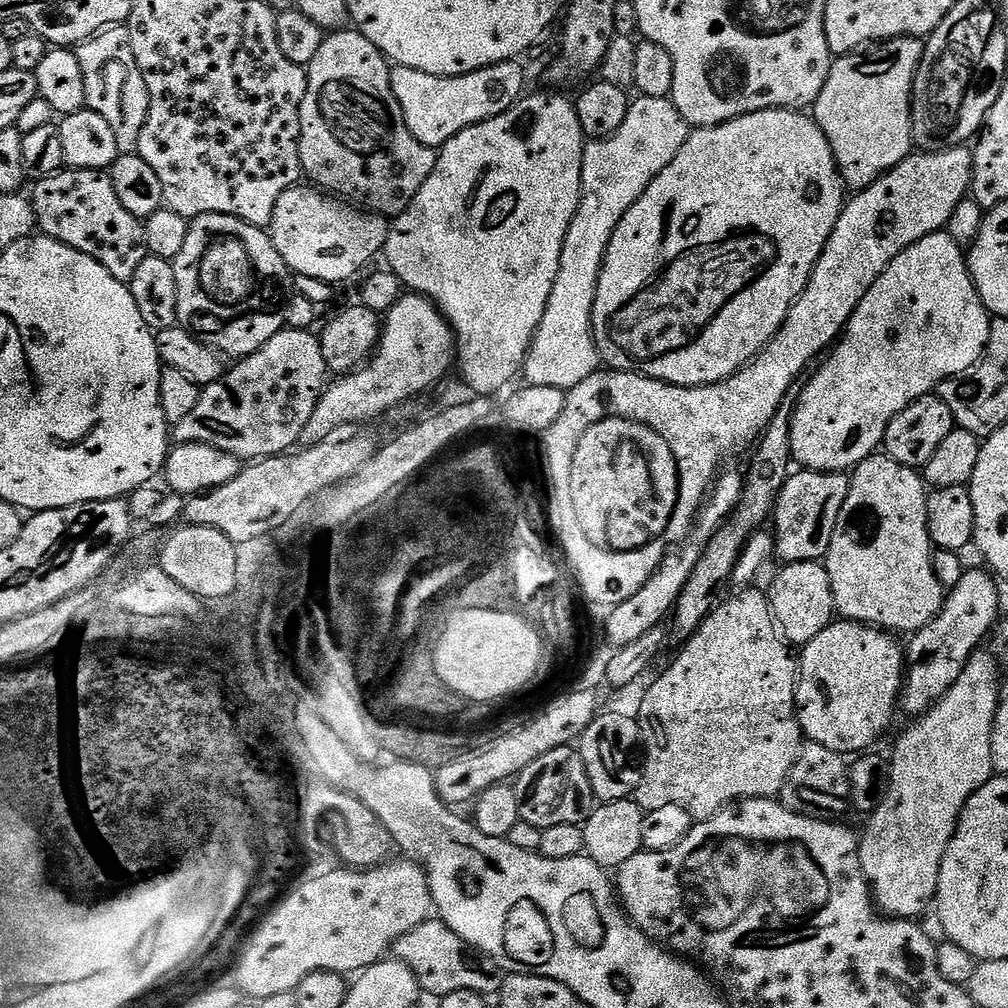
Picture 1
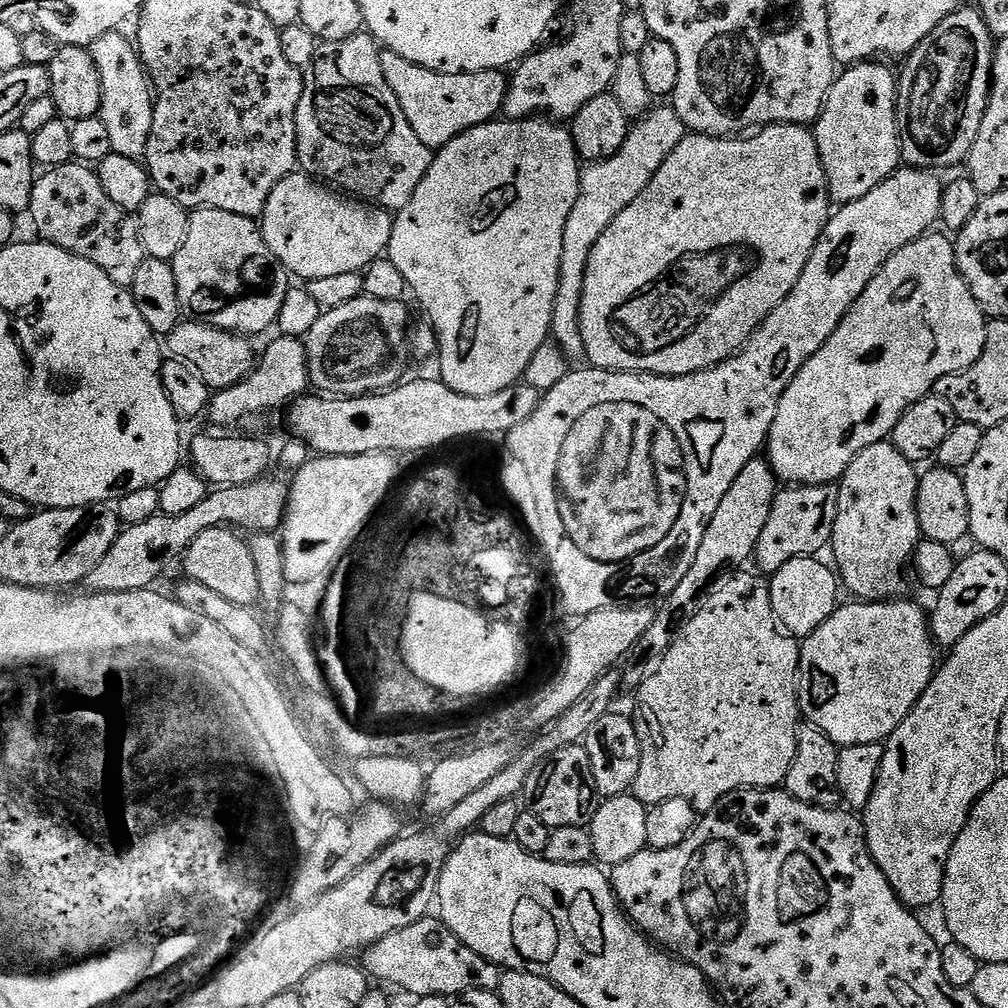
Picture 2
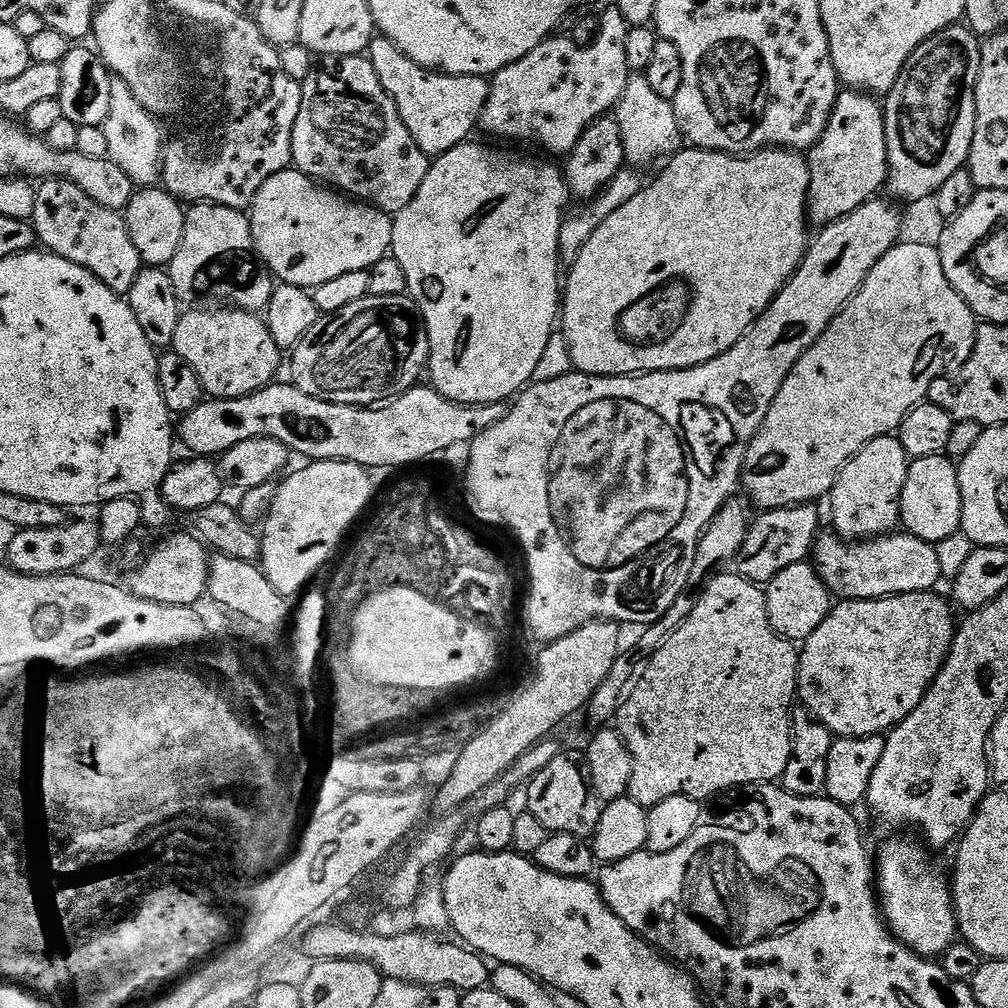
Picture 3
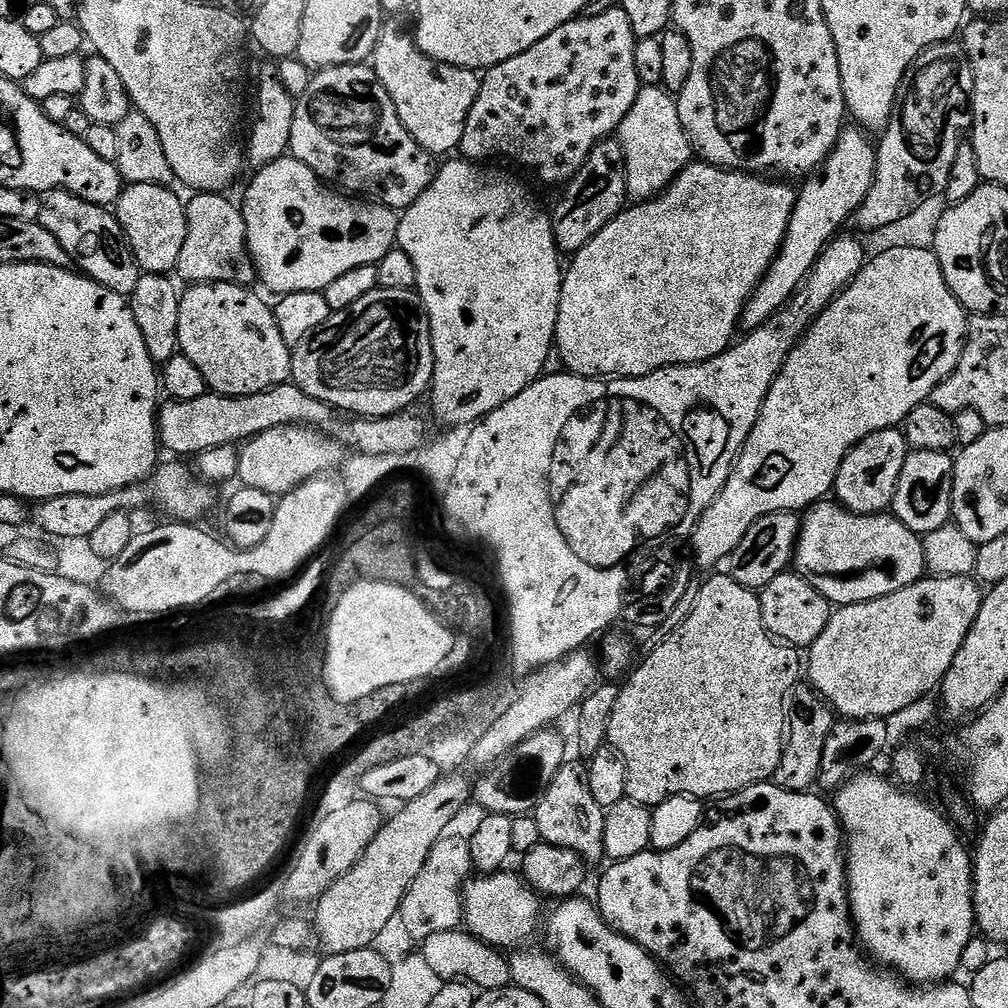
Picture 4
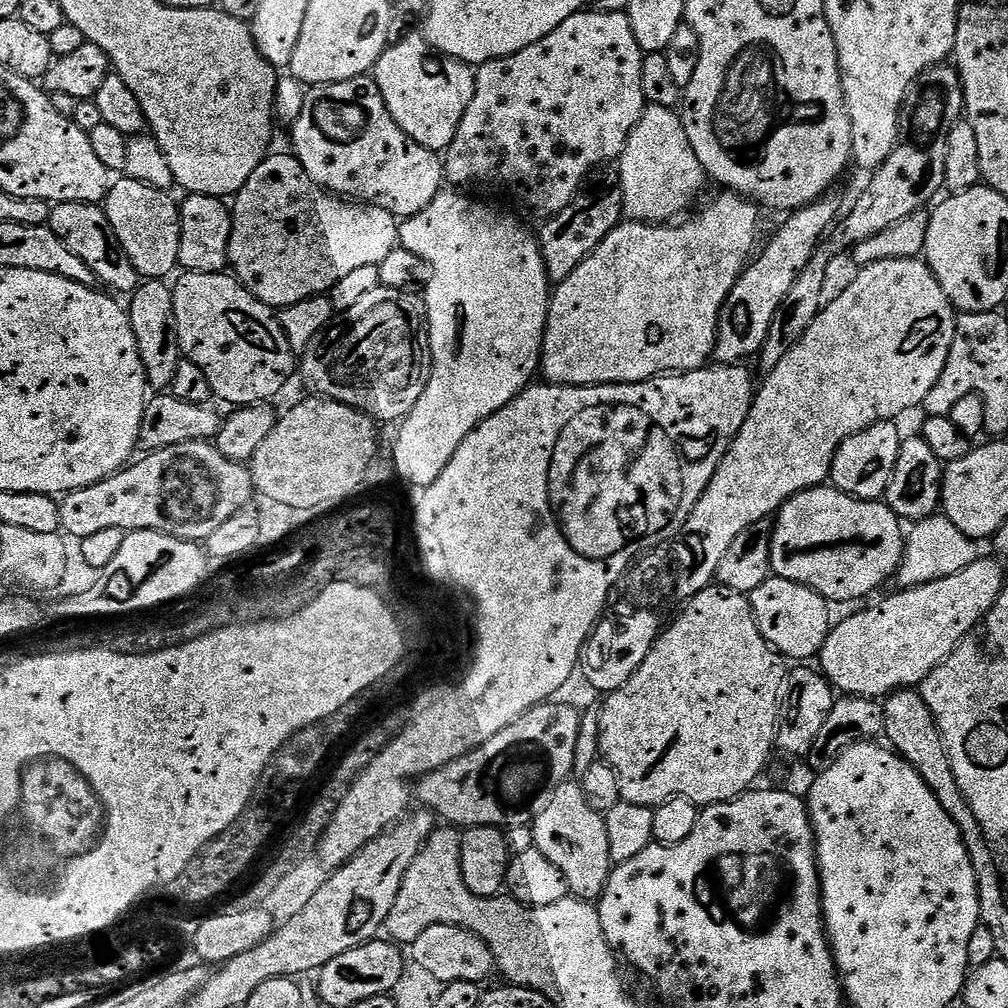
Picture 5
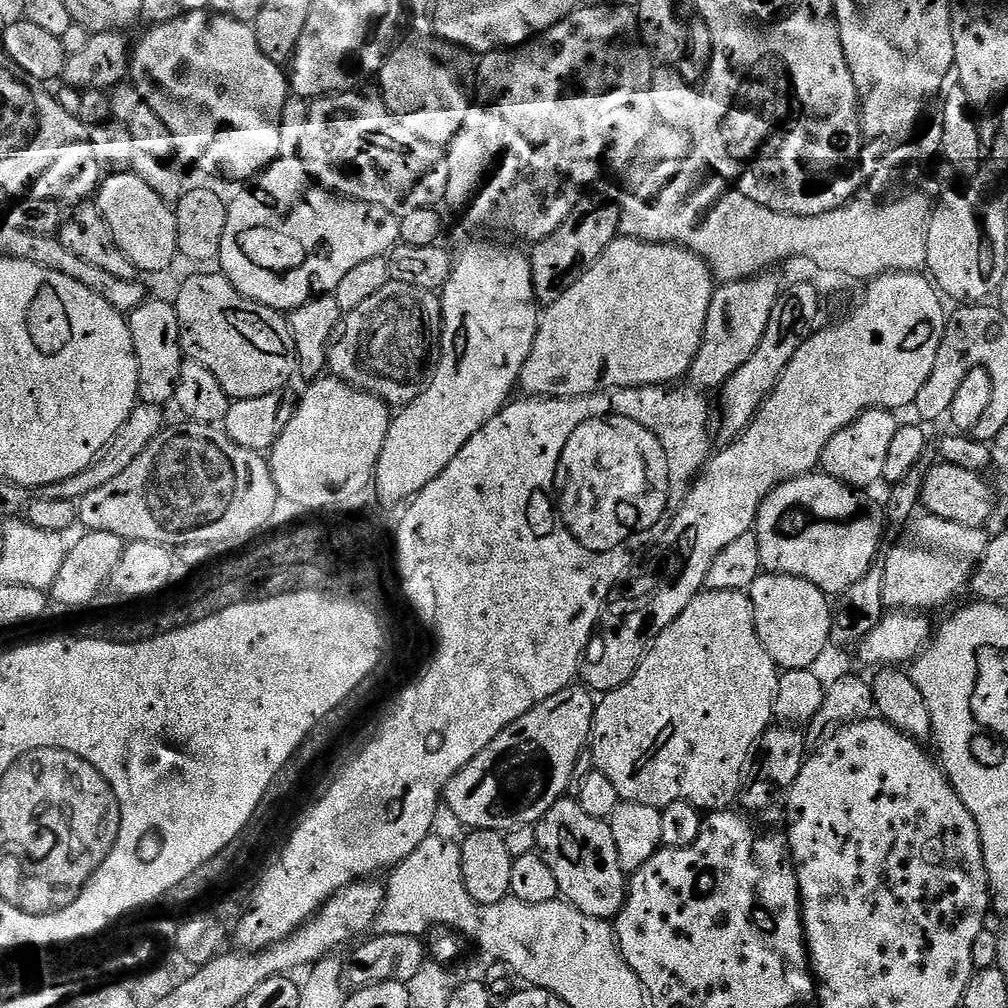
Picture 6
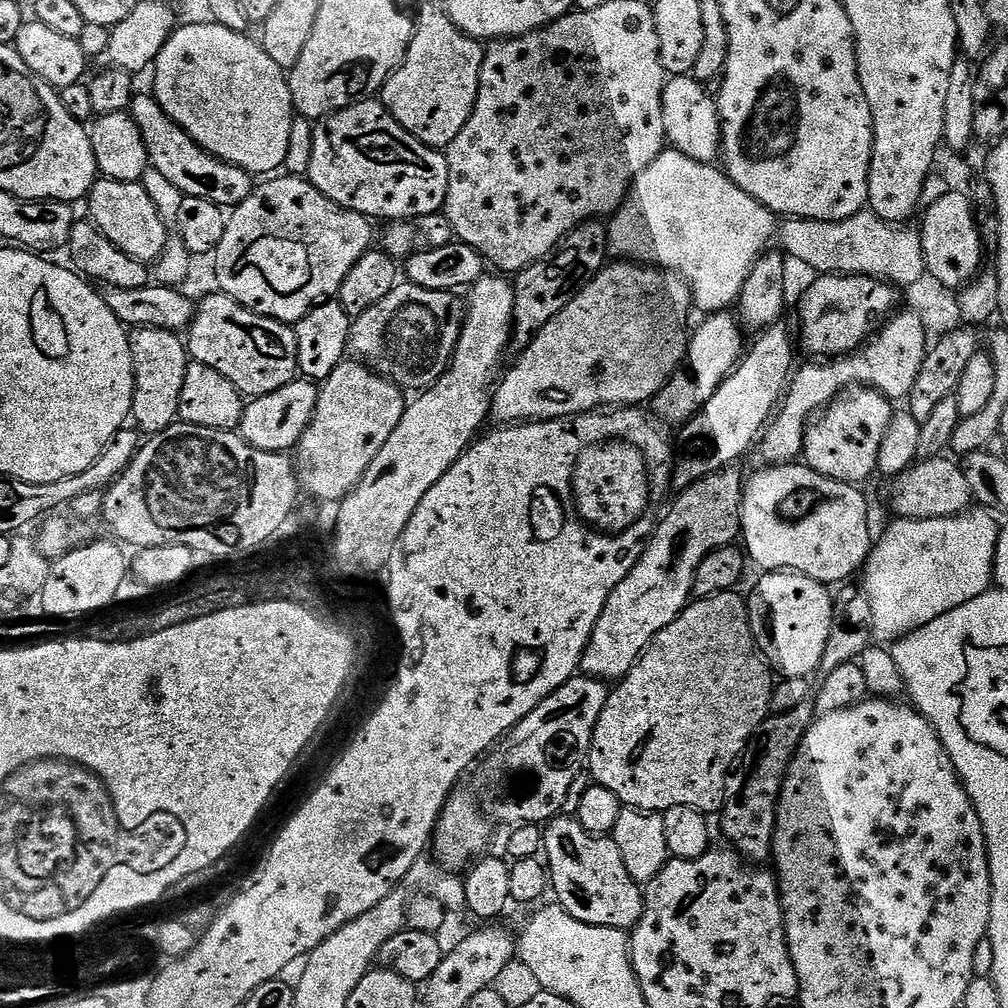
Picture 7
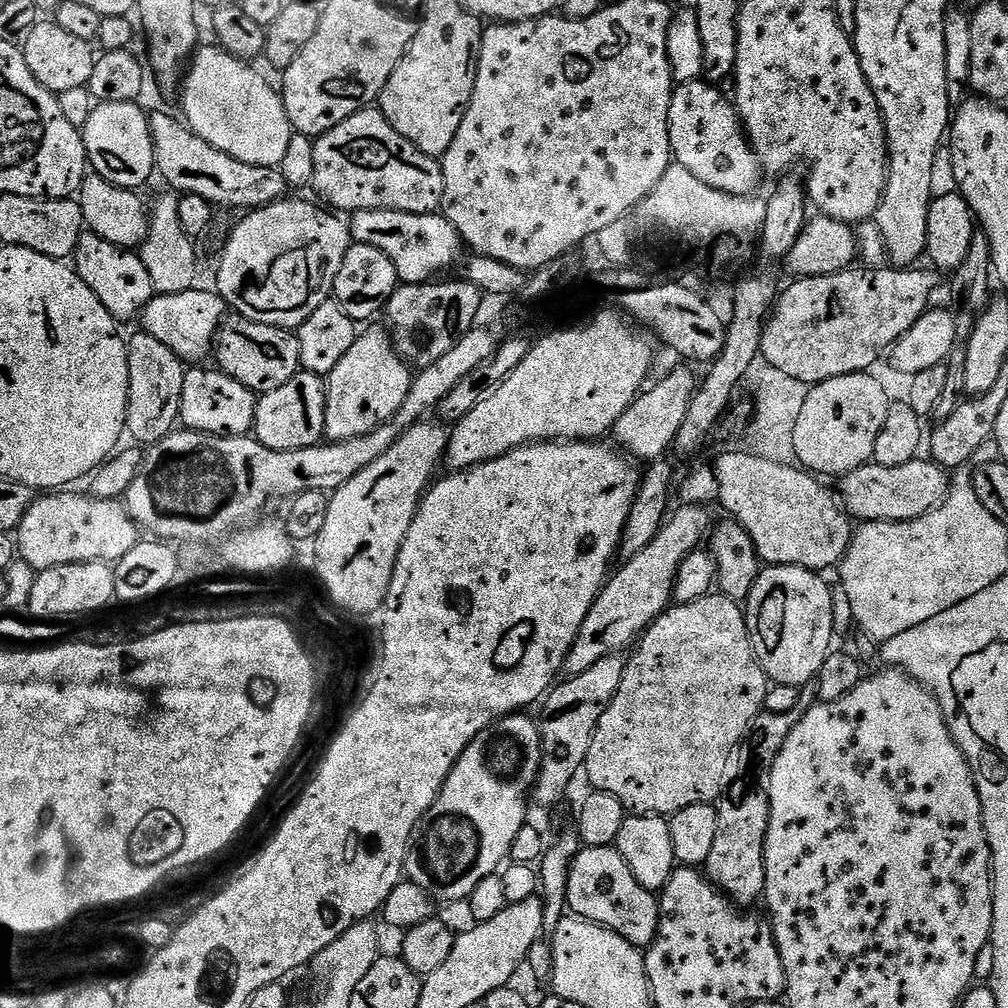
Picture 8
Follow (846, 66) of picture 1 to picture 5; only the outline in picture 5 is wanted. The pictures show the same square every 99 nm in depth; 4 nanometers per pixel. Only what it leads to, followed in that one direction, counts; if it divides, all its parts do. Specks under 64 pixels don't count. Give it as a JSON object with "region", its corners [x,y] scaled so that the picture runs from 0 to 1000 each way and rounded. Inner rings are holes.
{"region":[[[825,192],[818,193],[798,206],[789,207],[783,213],[786,215],[771,228],[770,235],[759,244],[758,251],[751,258],[749,255],[739,265],[728,288],[724,288],[717,308],[714,309],[708,353],[715,362],[733,362],[741,353],[749,354],[758,344],[768,312],[776,304],[780,292],[784,292],[788,276],[796,272],[796,264],[804,260],[804,256],[818,237],[819,231],[830,221],[834,210],[835,205],[833,206],[832,200]]]}

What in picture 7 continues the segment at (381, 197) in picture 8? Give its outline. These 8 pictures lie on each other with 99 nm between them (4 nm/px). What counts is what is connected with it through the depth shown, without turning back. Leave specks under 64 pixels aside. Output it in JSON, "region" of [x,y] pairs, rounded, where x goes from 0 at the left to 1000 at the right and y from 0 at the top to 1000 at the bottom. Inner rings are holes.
{"region":[[[366,97],[323,115],[312,127],[312,149],[308,153],[305,178],[316,190],[335,204],[351,208],[376,220],[409,220],[412,214],[436,211],[442,200],[444,156],[439,150],[426,147],[411,137],[385,111],[376,98]]]}

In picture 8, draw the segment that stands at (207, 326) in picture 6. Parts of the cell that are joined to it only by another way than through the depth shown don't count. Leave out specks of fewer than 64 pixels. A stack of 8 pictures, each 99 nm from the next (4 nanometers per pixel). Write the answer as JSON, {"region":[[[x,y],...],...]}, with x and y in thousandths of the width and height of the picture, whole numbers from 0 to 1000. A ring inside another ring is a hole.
{"region":[[[231,313],[218,322],[212,342],[212,357],[217,368],[228,375],[240,379],[255,391],[276,387],[292,375],[298,364],[298,335],[284,325],[273,325],[243,317],[240,313]],[[218,360],[218,361],[217,361]]]}

